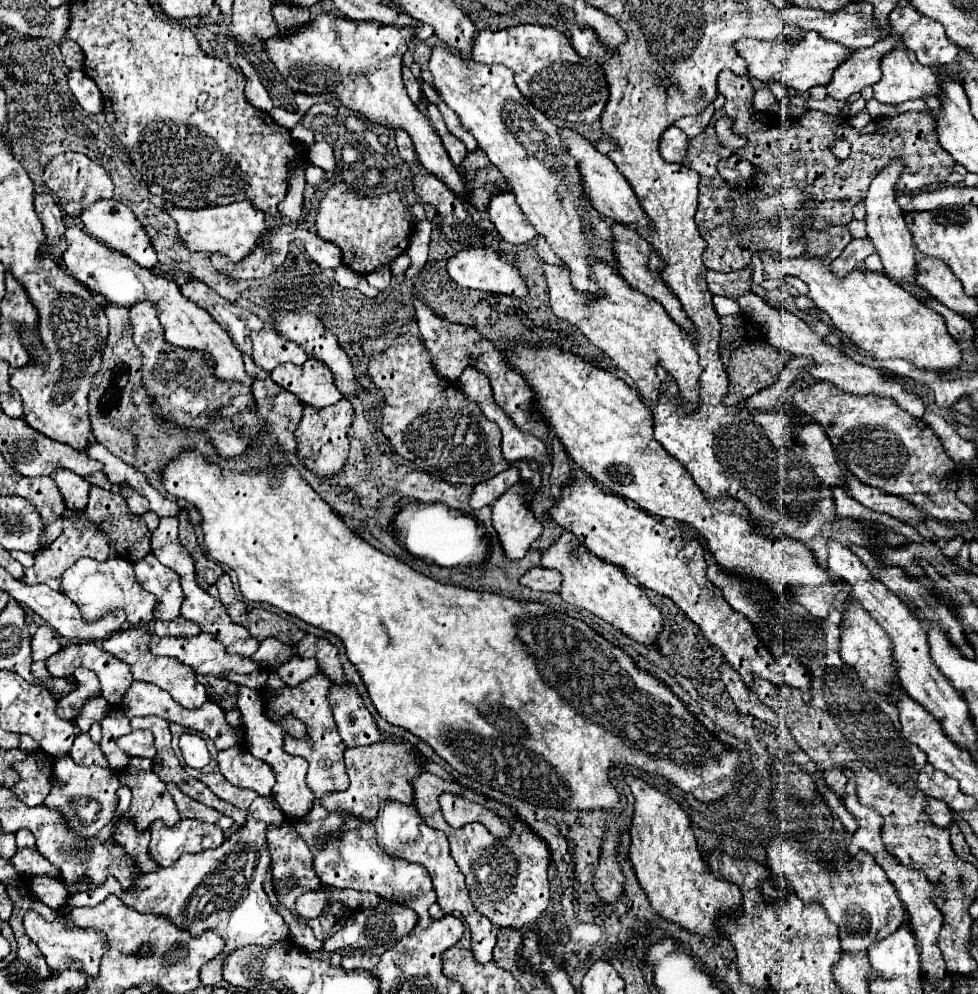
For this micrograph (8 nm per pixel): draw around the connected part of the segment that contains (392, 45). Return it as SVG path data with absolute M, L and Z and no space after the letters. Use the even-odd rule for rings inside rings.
M321 13L313 21L305 23L303 27L287 33L287 35L269 37L267 41L263 41L263 49L269 57L269 61L277 67L279 75L285 79L291 93L333 93L339 97L341 105L345 105L347 109L351 109L355 113L365 115L365 119L379 123L391 131L397 131L397 129L407 131L421 165L427 171L435 173L439 179L443 179L443 183L453 193L457 193L463 201L467 201L463 197L465 189L463 189L461 175L459 175L457 167L451 163L437 131L429 125L427 117L423 117L423 113L415 107L415 103L407 97L407 91L403 89L401 57L403 57L407 45L411 43L411 39L413 39L413 29L407 29L407 27L391 27L391 25L381 25L375 21L351 21L351 19L337 17L333 13Z

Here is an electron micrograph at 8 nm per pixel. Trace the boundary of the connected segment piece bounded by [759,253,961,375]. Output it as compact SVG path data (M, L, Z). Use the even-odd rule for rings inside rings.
M773 253L759 255L765 273L769 277L783 277L793 275L807 283L809 297L813 299L815 307L825 311L833 325L851 337L861 349L875 355L875 359L907 359L917 367L935 369L939 373L949 373L961 361L961 349L957 341L947 333L945 319L915 299L909 291L895 285L885 273L873 273L861 267L855 267L849 275L837 277L829 265L823 263L821 257L781 257Z

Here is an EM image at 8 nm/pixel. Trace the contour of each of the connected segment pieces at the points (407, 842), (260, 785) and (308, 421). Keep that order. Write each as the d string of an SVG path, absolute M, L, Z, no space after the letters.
M385 801L379 807L379 815L375 819L375 829L377 829L379 847L387 855L403 857L411 863L419 863L429 871L429 877L437 891L439 907L443 909L445 915L459 911L465 917L465 921L469 923L469 929L471 929L471 949L473 949L475 961L489 963L493 947L495 947L495 925L491 925L491 921L487 921L487 917L477 913L477 909L473 907L465 881L463 881L463 873L459 871L453 857L449 855L449 841L447 841L445 833L439 833L439 831L427 827L427 823L423 821L423 817L419 815L415 805L407 805L407 803L399 803L399 801Z
M235 745L217 753L217 763L221 773L233 785L253 789L259 795L271 795L275 785L275 775L265 761L259 761L247 753L245 747Z
M341 399L339 403L327 407L327 409L303 409L303 421L299 423L299 429L295 431L297 437L297 457L307 465L309 471L317 475L335 475L343 469L349 453L349 441L347 441L347 431L351 427L351 403L347 399Z

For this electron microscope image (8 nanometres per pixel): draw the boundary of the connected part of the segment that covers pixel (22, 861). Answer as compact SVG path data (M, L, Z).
M19 849L15 857L11 859L19 875L31 875L31 873L45 873L51 877L59 877L59 871L45 859L37 849Z

